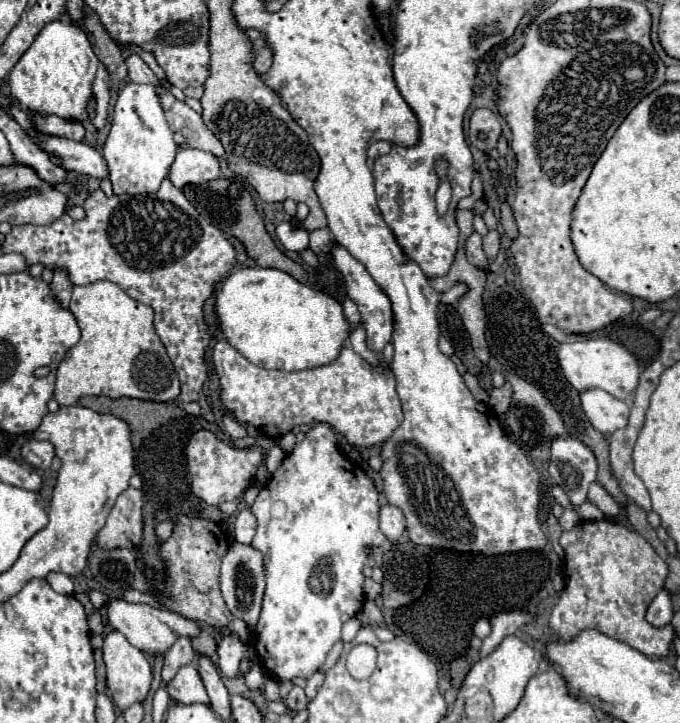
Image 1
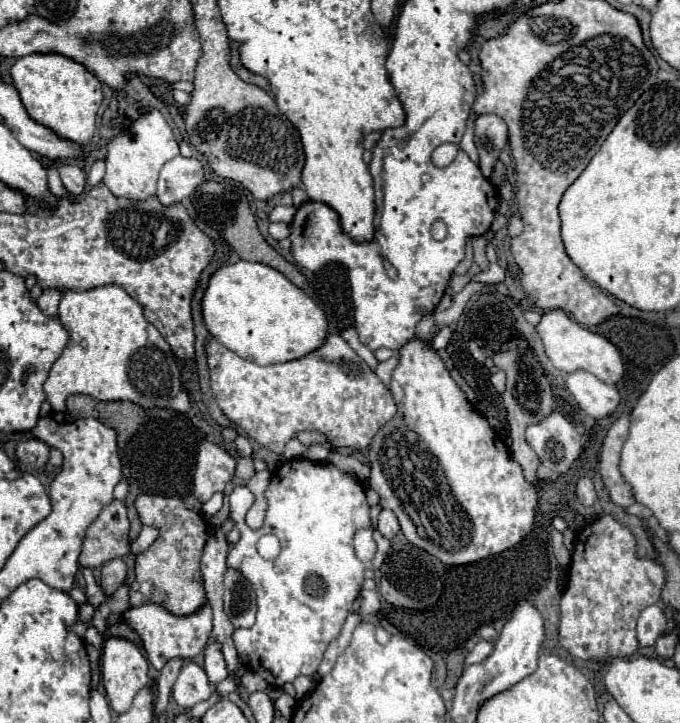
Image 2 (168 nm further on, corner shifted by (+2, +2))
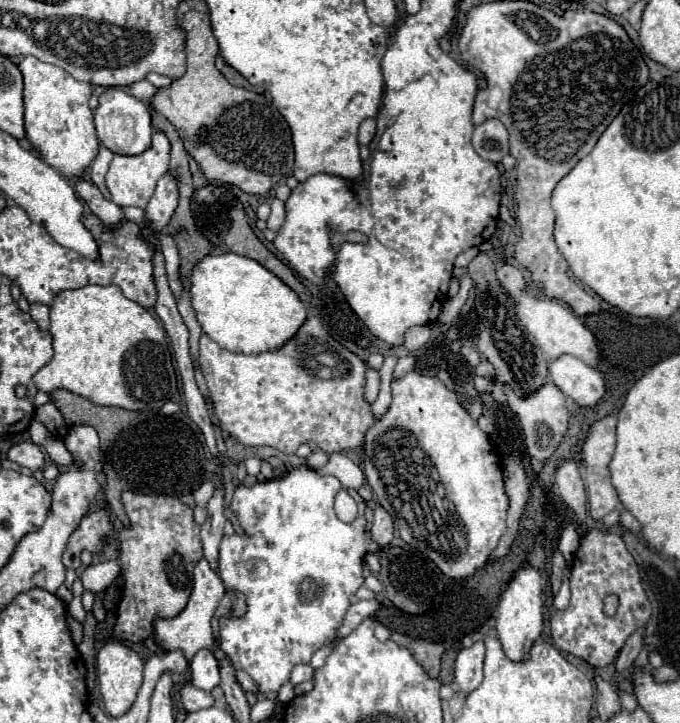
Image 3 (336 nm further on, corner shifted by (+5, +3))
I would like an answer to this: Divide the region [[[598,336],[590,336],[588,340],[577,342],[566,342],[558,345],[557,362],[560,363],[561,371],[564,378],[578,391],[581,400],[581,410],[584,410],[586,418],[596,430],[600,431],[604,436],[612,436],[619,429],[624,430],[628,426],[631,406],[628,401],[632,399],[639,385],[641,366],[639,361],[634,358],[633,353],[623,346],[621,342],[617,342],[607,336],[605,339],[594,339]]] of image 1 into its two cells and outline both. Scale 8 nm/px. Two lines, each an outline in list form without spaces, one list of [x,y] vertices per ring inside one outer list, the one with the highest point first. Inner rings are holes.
[[[590,336],[588,340],[566,342],[558,345],[557,362],[560,363],[564,378],[578,391],[589,391],[589,388],[599,388],[607,391],[616,399],[630,401],[639,385],[641,366],[634,358],[633,353],[607,336],[605,339],[594,339],[598,336]]]
[[[589,388],[580,392],[581,410],[596,430],[604,436],[612,436],[619,429],[628,426],[631,406],[628,401],[616,399],[607,391]]]

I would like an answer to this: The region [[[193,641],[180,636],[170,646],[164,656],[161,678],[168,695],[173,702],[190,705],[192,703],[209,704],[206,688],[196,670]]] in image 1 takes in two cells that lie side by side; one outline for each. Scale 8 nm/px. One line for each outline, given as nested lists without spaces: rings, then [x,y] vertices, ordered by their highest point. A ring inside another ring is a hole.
[[[180,636],[179,639],[176,639],[176,642],[170,646],[170,649],[166,651],[164,656],[163,668],[161,671],[161,678],[163,679],[163,684],[168,684],[176,672],[179,670],[179,667],[184,665],[193,664],[195,662],[195,651],[192,649],[193,641],[191,638],[186,636]]]
[[[194,663],[179,667],[176,676],[164,686],[173,702],[209,704],[206,688]]]

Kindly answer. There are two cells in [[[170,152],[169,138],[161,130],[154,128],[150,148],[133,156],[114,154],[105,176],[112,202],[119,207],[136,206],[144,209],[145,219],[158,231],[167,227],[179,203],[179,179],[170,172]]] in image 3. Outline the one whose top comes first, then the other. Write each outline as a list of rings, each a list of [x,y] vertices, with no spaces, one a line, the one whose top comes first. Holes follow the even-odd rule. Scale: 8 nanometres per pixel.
[[[154,128],[150,148],[147,148],[145,152],[133,156],[114,154],[105,176],[106,188],[111,193],[112,202],[115,202],[119,207],[136,206],[145,209],[151,196],[153,196],[153,191],[160,176],[170,171],[170,152],[169,138],[161,130]]]
[[[170,171],[165,172],[163,176],[160,176],[153,196],[144,209],[145,219],[151,222],[158,231],[163,231],[171,221],[175,209],[178,208],[179,196],[178,177]]]

